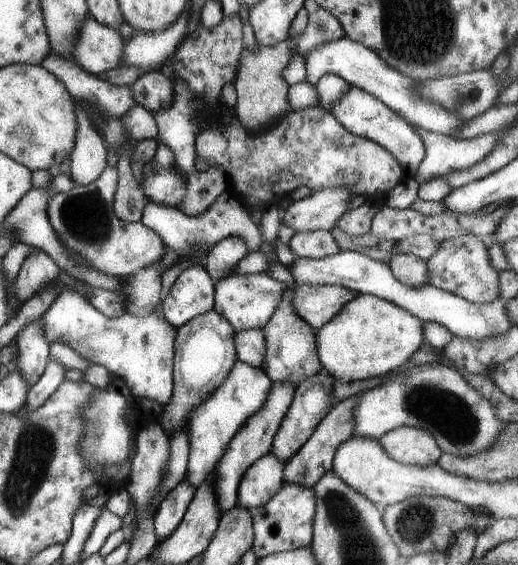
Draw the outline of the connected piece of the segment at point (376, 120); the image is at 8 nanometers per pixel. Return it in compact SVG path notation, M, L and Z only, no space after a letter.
M349 87L343 97L331 107L331 113L337 118L337 121L347 131L351 131L353 135L359 135L359 137L365 137L375 141L391 151L391 155L395 155L395 159L399 161L401 169L406 175L414 176L421 165L421 161L425 159L425 144L423 139L419 137L419 133L411 127L407 120L404 120L400 115L397 115L392 109L389 109L382 101L379 101L377 97L373 97L371 93L359 89L359 87Z

